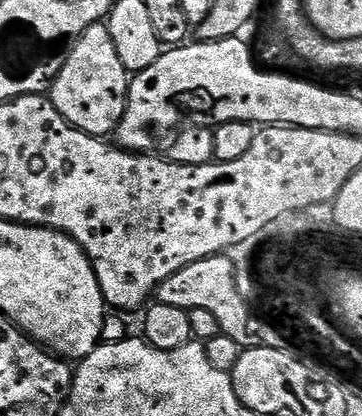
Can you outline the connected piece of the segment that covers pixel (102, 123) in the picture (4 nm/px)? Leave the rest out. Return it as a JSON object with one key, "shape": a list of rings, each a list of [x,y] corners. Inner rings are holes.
{"shape":[[[102,22],[91,26],[84,34],[72,41],[63,70],[59,70],[59,74],[53,79],[51,99],[55,110],[59,110],[59,114],[63,114],[63,118],[70,120],[79,130],[83,130],[89,136],[109,138],[116,133],[117,123],[125,113],[130,79],[131,73],[125,69],[119,54],[115,51],[115,42],[111,42],[109,25]]]}

